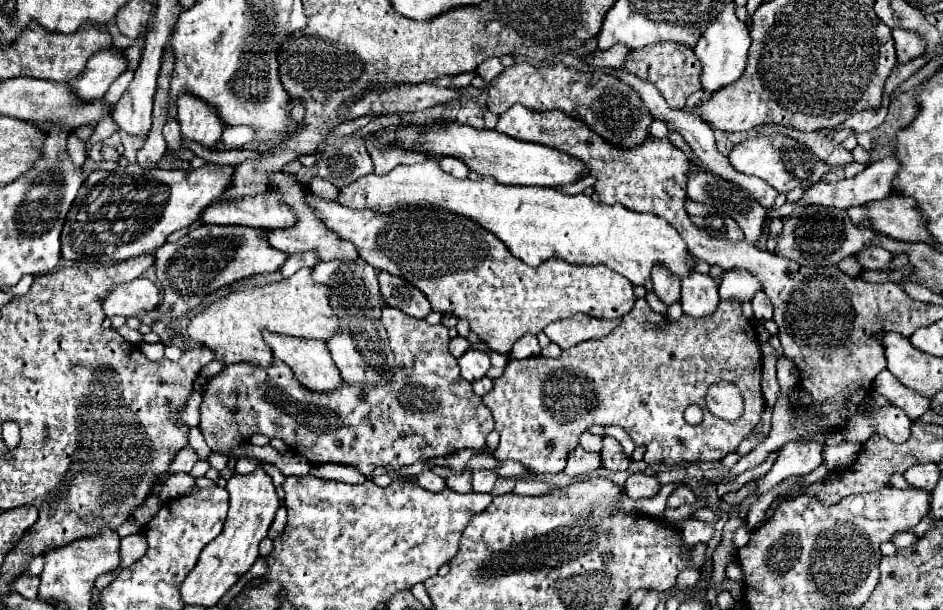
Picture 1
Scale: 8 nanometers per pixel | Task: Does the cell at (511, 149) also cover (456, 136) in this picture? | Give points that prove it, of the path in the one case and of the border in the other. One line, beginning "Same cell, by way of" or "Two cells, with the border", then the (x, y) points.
Same cell, by way of (483, 143)

